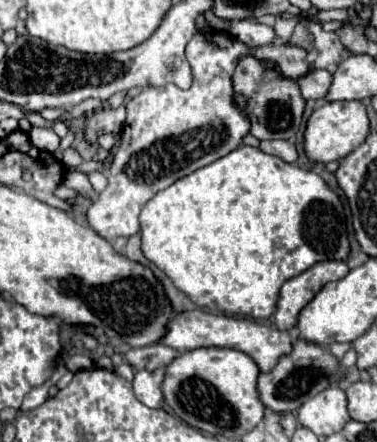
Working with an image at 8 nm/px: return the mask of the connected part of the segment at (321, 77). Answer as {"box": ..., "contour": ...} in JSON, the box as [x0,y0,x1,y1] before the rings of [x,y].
{"box":[297,69,333,99],"contour":[[[313,69],[309,75],[299,79],[297,85],[301,87],[303,99],[325,99],[327,89],[331,87],[331,77],[333,75],[329,71]]]}

